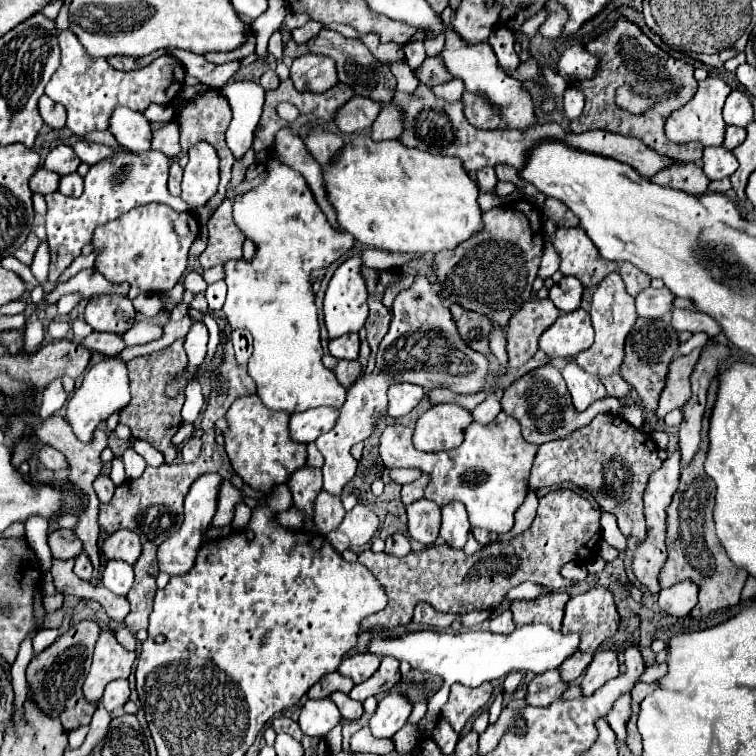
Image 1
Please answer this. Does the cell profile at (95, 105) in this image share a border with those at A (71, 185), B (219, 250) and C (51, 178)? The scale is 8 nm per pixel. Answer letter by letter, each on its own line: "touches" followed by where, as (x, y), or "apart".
A: apart
B: apart
C: apart

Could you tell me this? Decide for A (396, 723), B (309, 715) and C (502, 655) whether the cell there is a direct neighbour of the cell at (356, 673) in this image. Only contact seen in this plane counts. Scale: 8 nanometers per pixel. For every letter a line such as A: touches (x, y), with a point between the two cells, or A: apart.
A: apart
B: apart
C: touches (375, 654)

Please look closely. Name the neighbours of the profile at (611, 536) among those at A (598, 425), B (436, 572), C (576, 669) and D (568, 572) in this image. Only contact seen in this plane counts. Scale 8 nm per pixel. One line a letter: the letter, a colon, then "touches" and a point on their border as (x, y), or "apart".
A: touches (616, 522)
B: touches (600, 524)
C: apart
D: apart

